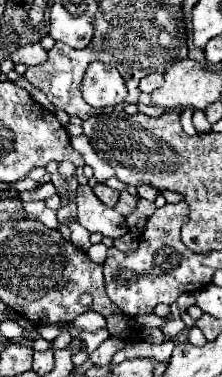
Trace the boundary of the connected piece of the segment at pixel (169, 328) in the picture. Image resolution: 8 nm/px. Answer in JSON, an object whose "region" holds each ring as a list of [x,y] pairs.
{"region":[[[176,302],[170,305],[170,313],[173,317],[172,320],[166,322],[164,326],[161,327],[161,330],[164,335],[174,338],[180,334],[186,326],[180,317],[180,310]]]}

